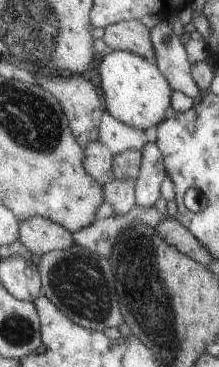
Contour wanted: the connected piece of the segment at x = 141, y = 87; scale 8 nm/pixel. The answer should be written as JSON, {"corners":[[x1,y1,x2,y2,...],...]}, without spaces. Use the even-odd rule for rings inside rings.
{"corners":[[108,50,99,64,105,110,120,122,138,130,158,126,166,118,172,90,169,79,155,61,130,51]]}

